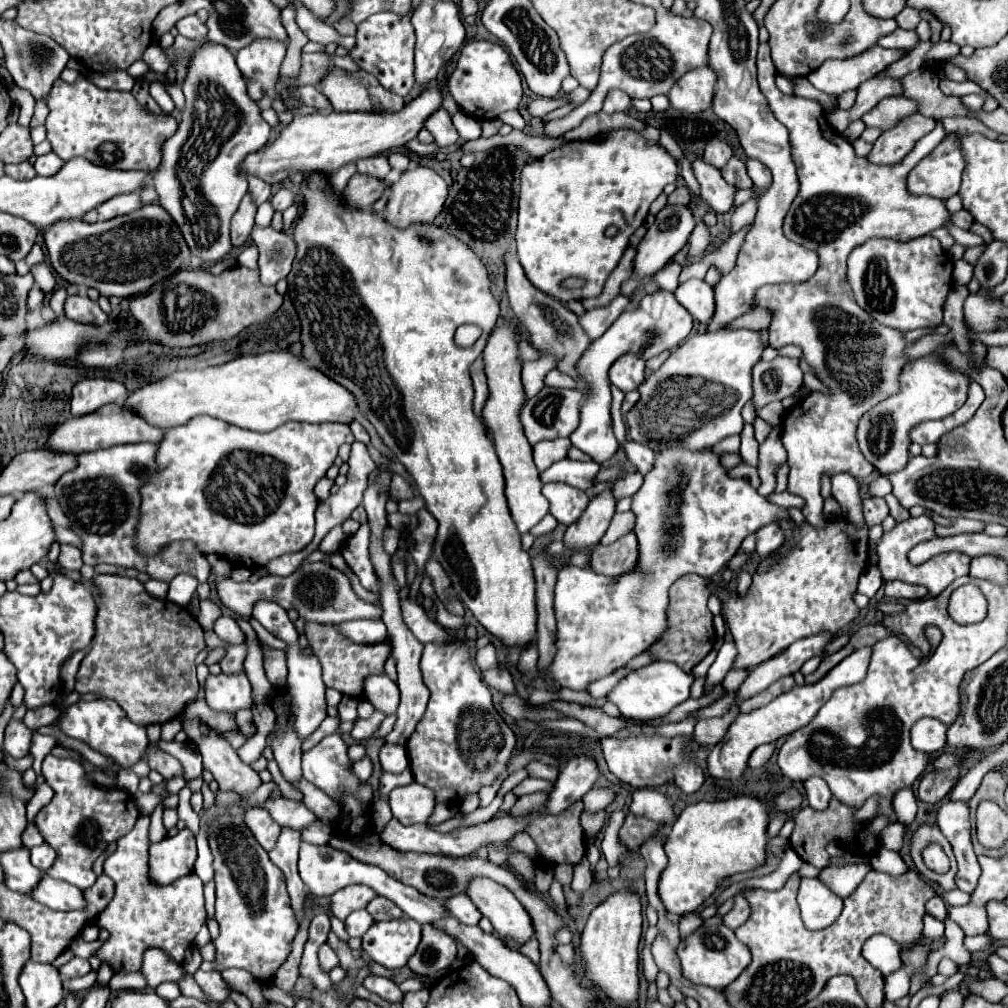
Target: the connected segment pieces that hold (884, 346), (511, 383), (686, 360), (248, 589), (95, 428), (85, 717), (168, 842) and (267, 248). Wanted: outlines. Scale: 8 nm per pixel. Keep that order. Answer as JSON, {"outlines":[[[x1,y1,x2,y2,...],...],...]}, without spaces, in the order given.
{"outlines":[[[761,42,759,52,757,52,757,82,763,92,763,96,769,102,769,108,773,116,789,130,789,144,791,144,791,156,797,168,797,178,799,178,799,194,795,202,791,204,791,210,785,216,785,236,809,250,815,250,819,256,819,268,817,272,799,284,775,284,775,286,763,286,755,302,761,308,773,310,773,322,769,326,769,346,773,348,783,348,787,344,797,344,803,350,805,360,809,366,813,366,817,378,829,388,829,394,823,392,811,392,805,396,799,404,795,404,783,418,783,428,781,428,781,442,783,448,787,450,787,466,789,466,789,492,805,498,803,514,805,520,813,526,827,524,823,516,823,498,819,494,821,490,821,476,827,474,829,478,839,472,849,472,855,478,865,478,873,472,873,466,867,462,865,456,859,450,857,444,857,424,859,418,869,412,869,408,877,406,881,400,893,396,901,384,897,384,897,376,901,376,901,368,909,364,909,360,901,360,905,354,905,348,909,342,903,338,903,332,895,328,883,328,877,324,865,310,855,302,853,290,847,282,847,256,851,250,869,238,893,238,893,240,913,240,925,234,931,234,933,230,945,226,951,222,951,214,945,206,943,200,931,198,931,196,913,196,907,192,907,174,911,168,917,166,921,158,925,158,943,138,945,130,941,122,937,120,937,126,933,132,923,136,905,160,901,164,891,164,891,166,877,166,869,164,867,158,859,158,853,152,853,146,843,138,837,136,829,128,829,122,825,118,823,108,815,100,807,100,801,96,787,96,777,90,775,86,775,76,777,70,771,62,769,54,769,44]],[[501,326,489,336,489,342,483,350,483,358,485,358,485,370,489,376,491,394,483,412,485,412,485,424,493,432,497,458,503,466,505,498,509,504,509,512,515,520,517,530,523,534,529,532,537,522,541,522,541,518,549,512,549,502,541,494,541,480,539,480,537,466,533,462,533,450,519,422,519,410,525,402,525,392,521,382,521,358,519,358,517,340,519,340,517,330,511,326]],[[719,330,715,334,697,334,693,338,687,338,677,350,673,350,671,358,657,370,653,372,641,386,641,400,635,404,635,408,627,414,627,424,629,424,629,434,633,440,637,440,635,432,635,422,639,418,641,434,645,440,651,442,661,442,663,446,681,444,689,450,705,450,713,448,717,442,731,434,739,434,743,430,743,418,741,418,741,408,753,398,753,366,761,360,763,350,767,344,761,342,761,334,755,330]],[[305,562,301,564,293,574,289,576,261,576,257,582,233,582,233,580,217,580,217,592,221,602,231,608,237,616,243,618,251,618,253,606,259,600,269,600,269,602,277,602,279,606,283,606,285,610,297,610,299,616,303,620,313,620,313,622,321,622,321,624,341,624,341,622,349,622,349,620,359,620,359,618,379,618,381,616,381,608,361,600,351,584,349,578,333,568,331,564,325,562]],[[115,402,115,404,107,404,103,408,99,408,97,412,91,412,87,416,81,418,71,418,67,422,63,422,49,438,47,446,57,450,57,452,91,452,91,450,99,450,99,448,111,448,117,444,131,444,131,442,161,442,161,428,153,428,153,424,149,424,147,420,141,420,141,416,137,416,131,408,123,408,123,404]],[[91,700,91,702,77,702,73,706,69,706,65,718,59,724,61,732,69,738,81,740,87,746,91,746,95,752,111,758,119,768,119,786,129,792,135,794,137,792,137,784,139,784,139,776,131,770,133,764,137,764,145,752,145,748,149,746,145,728,139,724,133,724,127,714,121,710,121,706,115,700]],[[189,828,177,836,165,836,149,848,149,878,157,884,171,884,173,880,193,872,197,860,195,836]],[[253,226,251,240,259,248,259,276,261,284,275,286,281,278,291,272,291,262,295,258,295,240,285,232,277,232,271,226]]]}

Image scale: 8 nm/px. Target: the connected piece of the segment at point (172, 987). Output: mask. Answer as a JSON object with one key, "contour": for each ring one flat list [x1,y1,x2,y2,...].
{"contour":[[163,982,155,992,157,992,159,996,163,996,165,1000,175,1000,175,998,181,996,181,990,179,990,177,984,173,984,173,982]]}

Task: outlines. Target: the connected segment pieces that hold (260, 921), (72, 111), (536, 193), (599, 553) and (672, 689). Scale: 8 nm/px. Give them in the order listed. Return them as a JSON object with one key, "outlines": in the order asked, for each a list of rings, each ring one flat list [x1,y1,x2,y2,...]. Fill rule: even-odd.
{"outlines":[[[223,814,209,822,209,846,215,868,215,920,219,924,217,970,243,968,257,980,271,980,277,968,291,952,291,940,297,934,297,922,291,910,283,872,269,860,267,852,257,844,243,814]],[[57,80,49,92,47,104,51,110,45,122,47,140,63,162,83,156,105,168,153,172,161,164,161,144,177,130,173,116,145,112,131,92,103,90,87,80,77,80,75,84]],[[631,130,601,134,589,142,571,142,527,164,521,172,517,254,531,284,561,302,599,296,607,276,613,272,629,246,629,236,635,232,635,228,643,226,649,204,663,192,667,184,675,182,677,174,677,160,663,146,645,142,641,134],[611,224,617,226,617,234,607,237,605,228],[571,276,583,278,585,286,579,290,561,288,561,280]],[[633,532,621,536,611,546,597,544,591,552,591,568,605,576,619,576,637,564,637,538]],[[653,662,645,668,631,672,613,692,607,694,607,698,619,706,623,716,651,720,651,718,661,718,669,714,675,706,685,702,691,694,693,682,695,682,693,672,683,672,673,662]]]}

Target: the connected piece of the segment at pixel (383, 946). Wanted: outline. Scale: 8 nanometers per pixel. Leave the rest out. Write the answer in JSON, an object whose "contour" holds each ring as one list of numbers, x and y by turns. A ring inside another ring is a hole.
{"contour":[[403,916,399,920,375,922,363,936,363,952,385,968,401,968,413,956,421,942,421,928,415,920]]}

